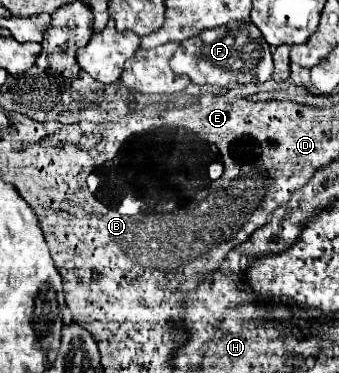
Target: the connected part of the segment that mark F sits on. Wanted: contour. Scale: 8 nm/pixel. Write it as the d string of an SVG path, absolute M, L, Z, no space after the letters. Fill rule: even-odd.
M236 22L230 26L218 26L212 30L200 32L196 38L180 42L178 50L170 62L176 74L186 74L194 84L212 84L228 86L232 82L232 70L236 72L236 82L240 84L262 84L272 76L272 52L268 42L254 24Z

